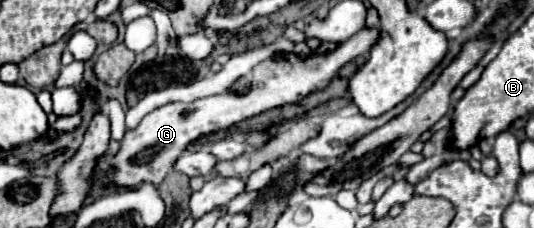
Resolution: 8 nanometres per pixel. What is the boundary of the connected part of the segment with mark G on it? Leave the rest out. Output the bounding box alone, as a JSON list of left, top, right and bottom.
[96,27,378,187]

